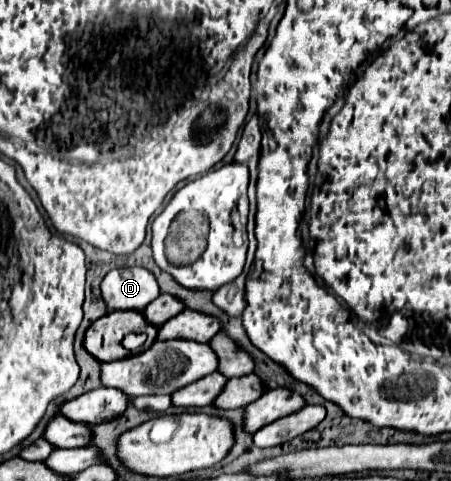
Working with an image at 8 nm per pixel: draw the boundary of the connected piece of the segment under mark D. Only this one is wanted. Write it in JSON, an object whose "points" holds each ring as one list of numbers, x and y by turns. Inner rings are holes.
{"points":[[143,266,111,270,101,282,109,310,145,310,161,294,157,278]]}

